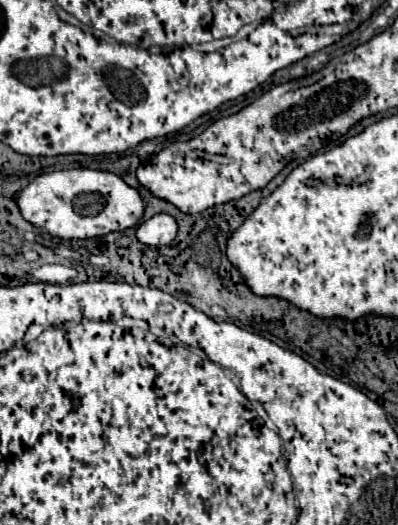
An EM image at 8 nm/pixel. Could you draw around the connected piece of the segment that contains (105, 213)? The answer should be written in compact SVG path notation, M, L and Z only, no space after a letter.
M90 168L61 169L36 176L18 194L18 206L30 224L64 240L94 238L128 230L144 216L144 200L136 188L128 186L114 172Z

